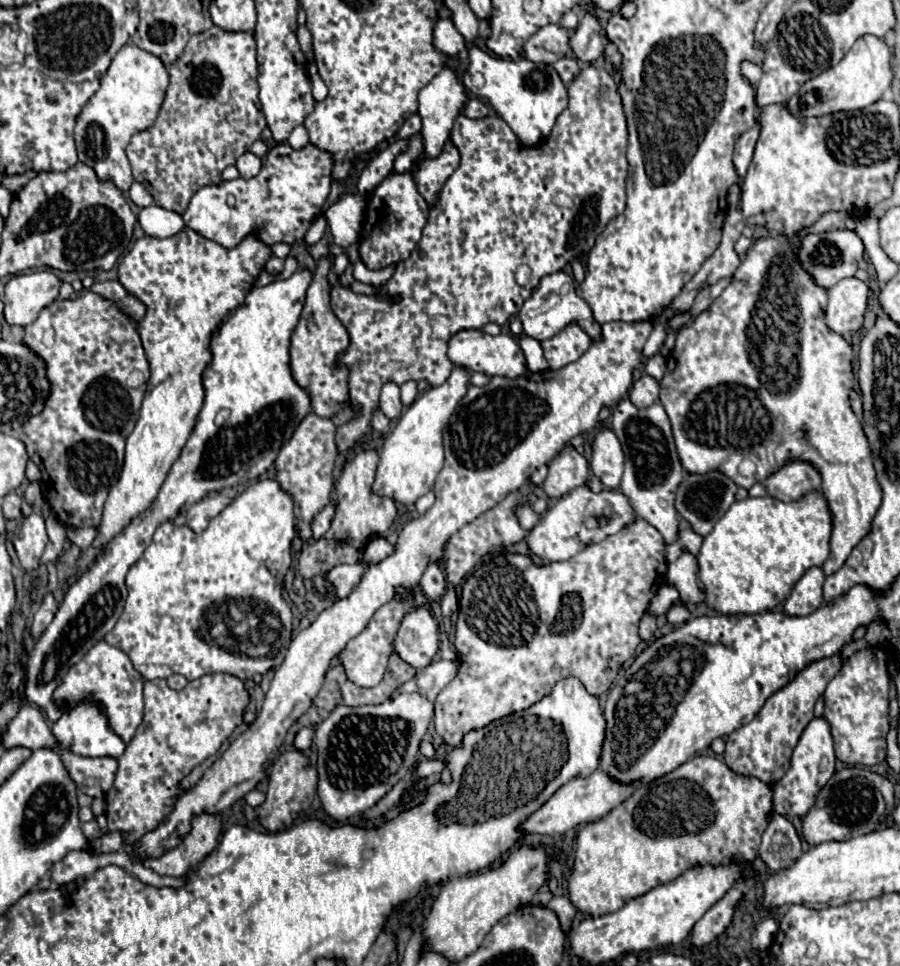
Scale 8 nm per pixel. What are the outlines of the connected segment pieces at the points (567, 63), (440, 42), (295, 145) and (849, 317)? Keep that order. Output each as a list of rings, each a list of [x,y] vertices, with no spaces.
[[[562,57],[560,61],[554,63],[554,69],[560,73],[560,79],[564,81],[564,85],[568,85],[570,81],[576,79],[576,73],[580,73],[580,65],[576,59],[570,57]]]
[[[440,19],[436,25],[434,25],[434,47],[448,55],[450,59],[454,59],[456,55],[462,57],[464,51],[466,51],[466,43],[464,43],[464,37],[460,37],[460,33],[456,31],[454,23],[450,19]]]
[[[298,125],[298,127],[290,133],[290,137],[288,137],[288,145],[290,145],[292,149],[302,149],[304,145],[308,145],[308,131],[306,131],[302,125]]]
[[[856,277],[838,281],[828,289],[828,307],[826,307],[826,325],[844,335],[858,331],[864,321],[868,299],[868,285]]]

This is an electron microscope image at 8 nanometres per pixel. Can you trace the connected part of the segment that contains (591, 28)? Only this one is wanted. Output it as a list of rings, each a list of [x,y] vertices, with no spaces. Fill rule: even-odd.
[[[590,11],[582,17],[578,29],[572,33],[570,47],[574,55],[584,63],[596,63],[602,57],[604,53],[602,29],[600,29],[598,19]]]

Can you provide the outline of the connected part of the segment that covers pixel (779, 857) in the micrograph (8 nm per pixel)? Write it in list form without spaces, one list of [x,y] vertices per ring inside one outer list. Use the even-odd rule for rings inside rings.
[[[774,813],[768,829],[762,835],[762,845],[760,845],[762,861],[772,873],[776,873],[780,869],[794,865],[800,855],[802,855],[802,845],[794,825],[786,817]]]

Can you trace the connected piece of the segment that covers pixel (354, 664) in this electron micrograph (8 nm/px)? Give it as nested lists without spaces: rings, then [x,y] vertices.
[[[398,589],[396,599],[390,601],[390,603],[386,603],[384,607],[380,607],[380,609],[374,613],[374,617],[370,619],[370,623],[366,625],[366,629],[364,629],[358,637],[354,637],[354,639],[346,645],[346,649],[338,655],[340,661],[342,661],[342,665],[344,665],[344,669],[346,669],[346,675],[348,675],[356,685],[360,685],[360,687],[374,687],[374,685],[378,685],[378,683],[382,681],[384,671],[386,671],[386,665],[388,665],[388,657],[390,657],[390,653],[394,651],[392,641],[394,641],[394,635],[396,635],[396,631],[398,631],[400,619],[402,619],[408,611],[412,611],[412,609],[414,609],[414,599],[412,599],[412,595],[406,593],[404,589]]]

